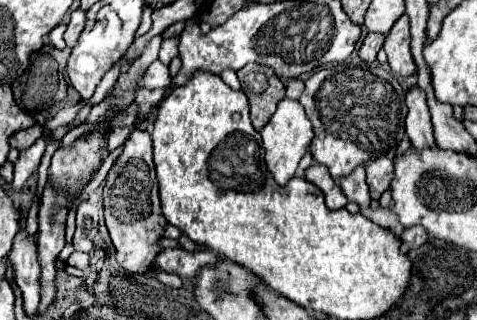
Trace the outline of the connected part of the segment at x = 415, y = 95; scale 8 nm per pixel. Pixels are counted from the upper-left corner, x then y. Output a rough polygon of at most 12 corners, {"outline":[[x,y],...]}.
{"outline":[[409,89],[407,135],[415,149],[435,147],[425,91]]}

